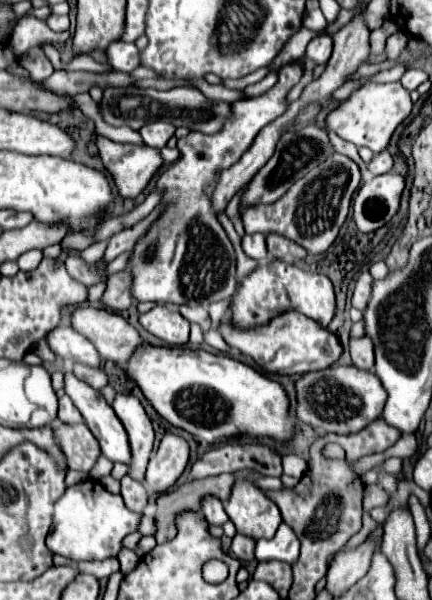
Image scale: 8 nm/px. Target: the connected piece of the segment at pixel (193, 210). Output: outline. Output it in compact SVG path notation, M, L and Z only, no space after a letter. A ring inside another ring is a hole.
M300 60L282 66L278 70L278 82L268 92L232 104L232 114L220 132L190 132L178 140L180 158L158 174L154 188L156 192L162 192L160 204L164 210L130 254L128 272L132 274L132 298L136 302L164 302L174 306L202 304L202 308L208 308L212 302L232 298L236 290L236 254L212 210L210 190L218 180L218 172L238 162L256 134L286 112L288 92L300 82L302 74L304 66ZM178 240L180 248L176 256Z

